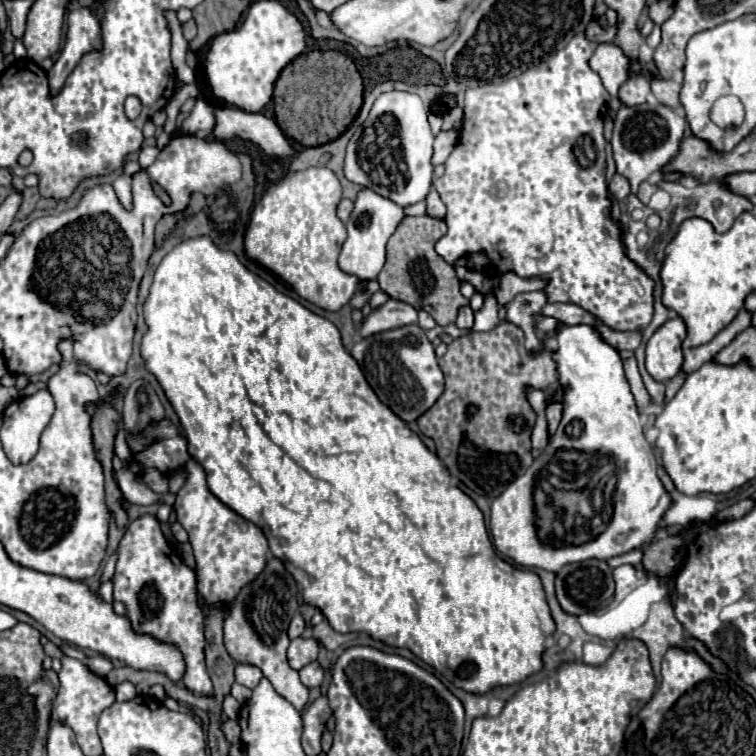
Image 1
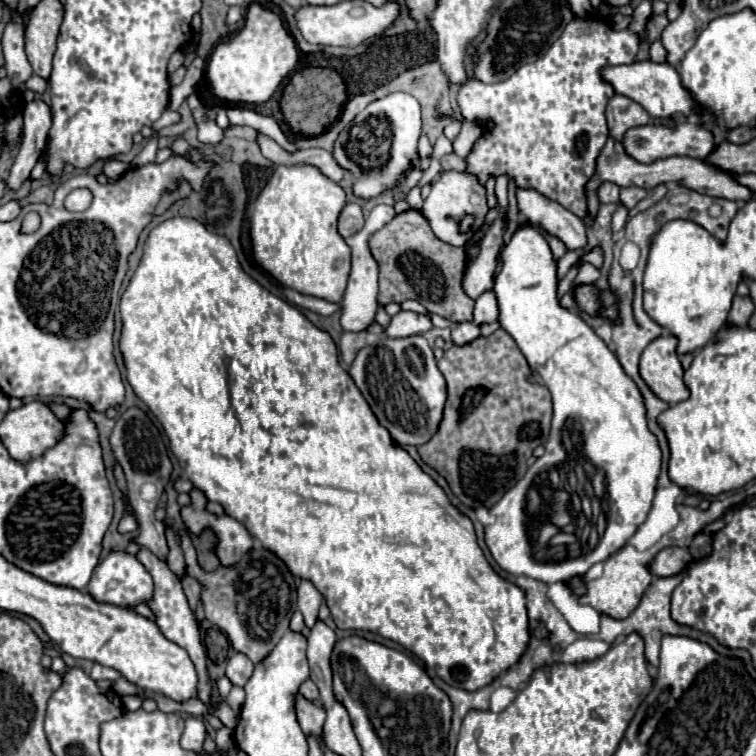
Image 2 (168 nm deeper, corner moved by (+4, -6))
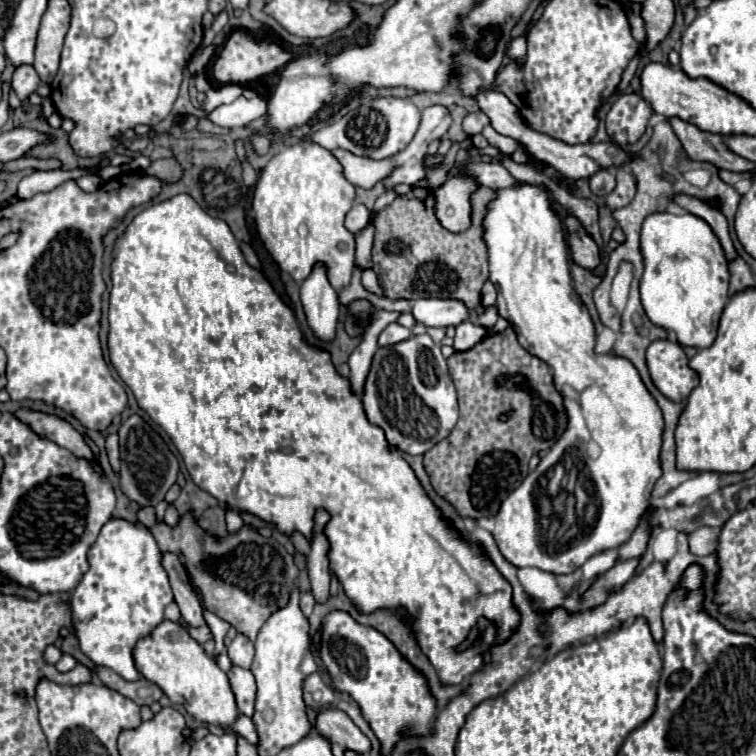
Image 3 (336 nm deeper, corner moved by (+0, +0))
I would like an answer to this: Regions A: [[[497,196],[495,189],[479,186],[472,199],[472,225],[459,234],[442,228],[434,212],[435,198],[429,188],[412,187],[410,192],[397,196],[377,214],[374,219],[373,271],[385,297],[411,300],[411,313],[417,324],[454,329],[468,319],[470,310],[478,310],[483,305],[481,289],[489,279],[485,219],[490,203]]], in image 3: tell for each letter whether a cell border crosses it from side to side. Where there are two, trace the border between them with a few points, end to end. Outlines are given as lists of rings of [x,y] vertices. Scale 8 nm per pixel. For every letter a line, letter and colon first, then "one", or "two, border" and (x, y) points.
A: two, border (411, 301), (418, 297), (451, 298), (459, 300), (469, 310)

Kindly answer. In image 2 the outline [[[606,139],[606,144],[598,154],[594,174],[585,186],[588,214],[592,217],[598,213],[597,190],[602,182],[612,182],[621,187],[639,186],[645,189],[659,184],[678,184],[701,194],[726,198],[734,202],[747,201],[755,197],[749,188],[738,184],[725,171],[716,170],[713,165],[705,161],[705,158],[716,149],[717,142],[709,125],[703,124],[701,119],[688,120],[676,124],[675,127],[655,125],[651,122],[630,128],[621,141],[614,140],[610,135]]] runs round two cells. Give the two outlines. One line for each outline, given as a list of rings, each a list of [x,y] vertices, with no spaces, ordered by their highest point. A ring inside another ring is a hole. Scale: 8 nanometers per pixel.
[[[701,119],[688,120],[688,122],[676,124],[675,127],[655,125],[651,122],[647,125],[630,128],[624,135],[624,139],[621,140],[621,144],[624,145],[629,156],[645,164],[669,158],[669,156],[698,158],[698,160],[705,161],[705,158],[710,156],[710,153],[714,152],[717,147],[709,125],[703,124]]]
[[[610,135],[606,139],[606,144],[604,144],[604,147],[598,154],[594,174],[585,186],[588,214],[592,217],[595,217],[596,213],[598,213],[599,198],[597,190],[602,182],[612,182],[621,187],[639,186],[639,188],[645,189],[656,187],[659,184],[678,184],[701,194],[726,198],[734,202],[740,200],[747,201],[755,197],[755,194],[750,192],[749,188],[735,182],[725,171],[716,170],[707,161],[698,160],[698,158],[669,156],[669,158],[662,158],[645,164],[629,156],[621,141],[614,140]]]

